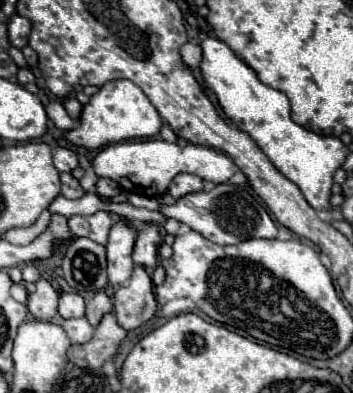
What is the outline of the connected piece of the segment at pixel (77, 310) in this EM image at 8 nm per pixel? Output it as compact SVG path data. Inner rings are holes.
M64 293L60 297L60 307L58 313L64 319L72 319L72 317L84 317L84 297L80 293Z

